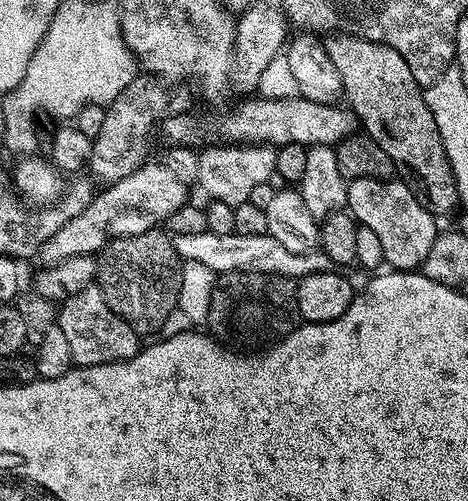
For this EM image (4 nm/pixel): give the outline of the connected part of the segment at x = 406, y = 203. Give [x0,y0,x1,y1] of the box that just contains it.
[347,179,438,271]

